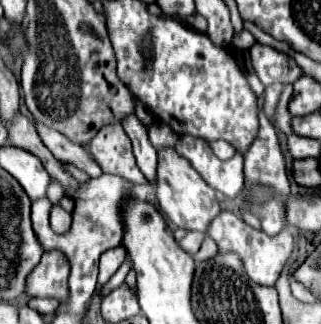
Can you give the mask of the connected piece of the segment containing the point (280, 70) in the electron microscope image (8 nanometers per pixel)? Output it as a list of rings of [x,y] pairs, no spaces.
[[[255,43],[249,49],[249,55],[251,55],[251,65],[263,85],[293,83],[301,75],[301,67],[291,57],[287,57],[281,51],[275,51],[273,47]]]

